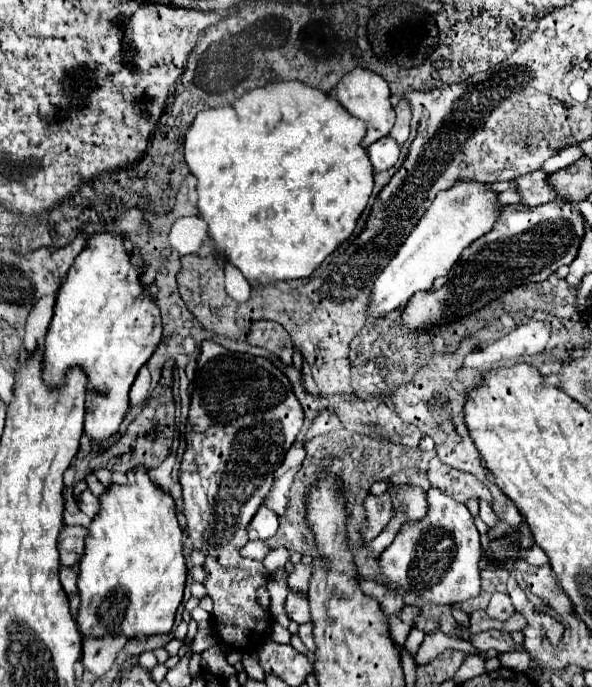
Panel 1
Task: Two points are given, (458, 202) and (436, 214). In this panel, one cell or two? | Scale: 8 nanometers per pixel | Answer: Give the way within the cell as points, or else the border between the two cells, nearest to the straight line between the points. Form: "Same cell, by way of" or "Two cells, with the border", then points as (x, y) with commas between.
Same cell, by way of (448, 213)

